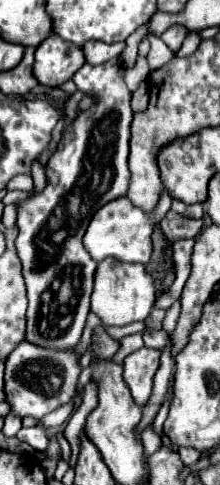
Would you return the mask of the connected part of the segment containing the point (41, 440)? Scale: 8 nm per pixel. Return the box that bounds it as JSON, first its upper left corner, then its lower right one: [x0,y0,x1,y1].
[16,425,48,451]

